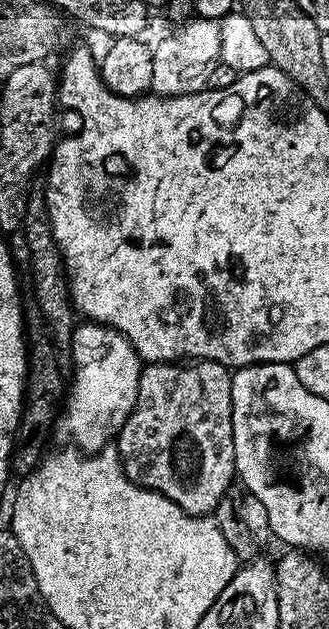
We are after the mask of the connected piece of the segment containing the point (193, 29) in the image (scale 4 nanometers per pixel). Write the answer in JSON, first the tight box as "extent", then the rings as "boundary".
{"extent":[151,17,221,95],"boundary":[[[193,17],[170,35],[162,37],[153,47],[151,61],[151,91],[154,95],[190,95],[209,87],[211,69],[215,69],[221,57],[221,25],[215,19]]]}

